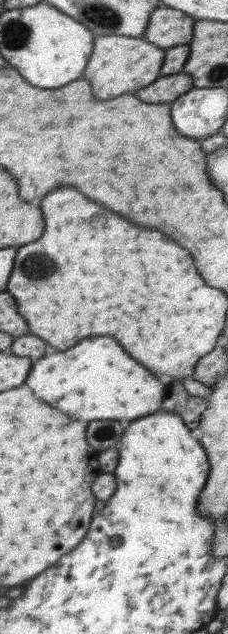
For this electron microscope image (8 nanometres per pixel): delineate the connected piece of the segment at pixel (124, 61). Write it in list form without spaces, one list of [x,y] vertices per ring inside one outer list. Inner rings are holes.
[[[108,35],[96,39],[94,53],[82,77],[92,83],[92,91],[98,99],[114,99],[122,93],[138,91],[156,81],[160,77],[162,61],[164,61],[164,49],[144,41],[142,37],[134,39],[124,35]]]

